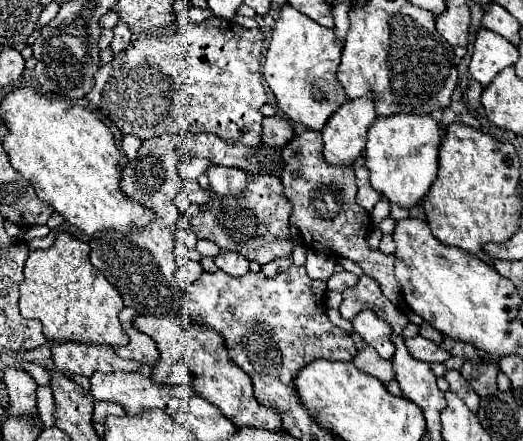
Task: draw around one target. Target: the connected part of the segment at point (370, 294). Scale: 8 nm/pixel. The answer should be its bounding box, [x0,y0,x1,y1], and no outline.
[340,274,408,334]

